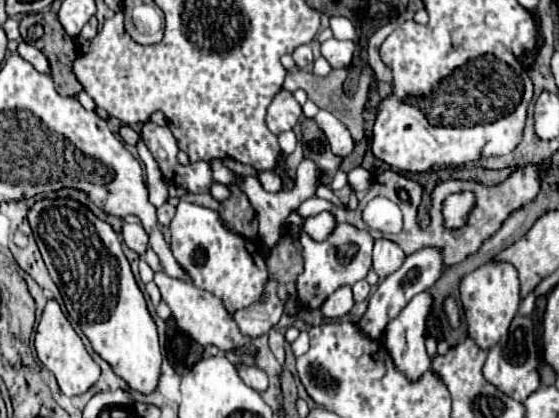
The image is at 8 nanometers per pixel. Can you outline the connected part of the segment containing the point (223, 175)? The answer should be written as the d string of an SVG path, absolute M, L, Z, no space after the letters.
M219 159L211 161L211 169L213 169L213 181L217 181L217 183L229 185L229 183L235 183L237 181L237 177L233 175L233 171L229 171L227 167L223 167Z

